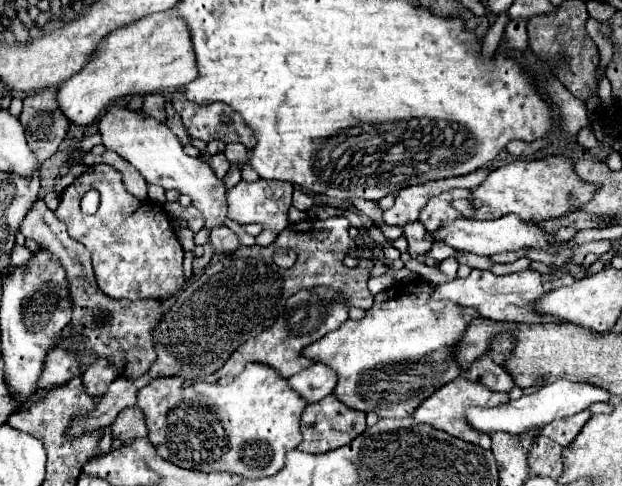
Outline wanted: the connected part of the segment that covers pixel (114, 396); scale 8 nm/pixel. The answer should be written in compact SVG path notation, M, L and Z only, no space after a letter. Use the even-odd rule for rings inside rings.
M328 217L324 221L310 219L290 225L288 231L282 231L268 247L242 245L230 255L210 263L194 283L184 287L184 291L170 305L168 315L160 321L160 327L156 327L158 359L152 365L152 371L136 379L136 383L116 379L108 391L100 395L98 403L94 403L94 409L78 413L70 419L68 435L80 437L96 429L106 429L122 409L136 405L138 387L144 387L152 375L184 375L186 379L212 375L244 341L256 337L264 329L270 329L284 313L288 297L302 289L326 285L344 297L348 307L370 309L374 297L370 295L366 281L374 263L370 259L360 259L358 267L350 269L344 265L344 257L358 249L350 239L348 229L346 217ZM278 249L296 251L298 259L290 269L280 269L274 263L274 253Z

